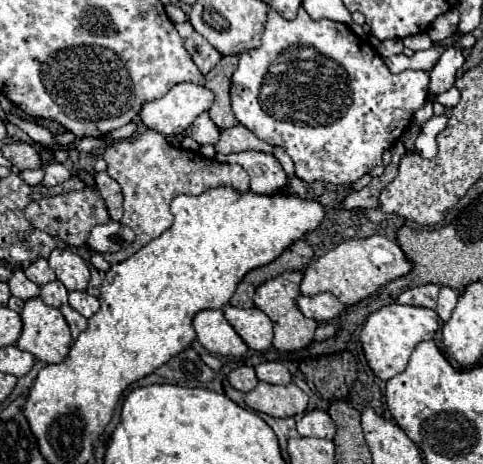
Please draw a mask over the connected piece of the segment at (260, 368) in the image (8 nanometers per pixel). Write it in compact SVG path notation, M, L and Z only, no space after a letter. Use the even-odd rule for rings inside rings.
M280 361L262 362L254 370L256 370L258 380L262 380L262 382L268 382L268 384L290 384L290 372L286 370L286 366Z

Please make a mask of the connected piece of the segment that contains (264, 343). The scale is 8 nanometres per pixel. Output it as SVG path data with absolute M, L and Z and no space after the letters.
M226 306L224 316L250 350L266 350L272 344L272 322L262 310Z

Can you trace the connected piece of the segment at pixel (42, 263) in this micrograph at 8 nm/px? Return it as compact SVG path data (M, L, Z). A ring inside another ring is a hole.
M44 258L34 260L24 272L26 272L26 276L28 276L34 284L38 284L38 286L44 286L44 284L56 280L56 274L50 270L50 266L48 266L48 262L46 262Z

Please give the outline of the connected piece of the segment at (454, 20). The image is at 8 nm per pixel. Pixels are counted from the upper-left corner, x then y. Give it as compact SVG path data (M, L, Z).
M451 9L446 14L438 16L438 20L434 20L434 24L428 28L428 36L432 42L442 42L444 38L452 36L456 32L460 20L460 12L458 9Z

